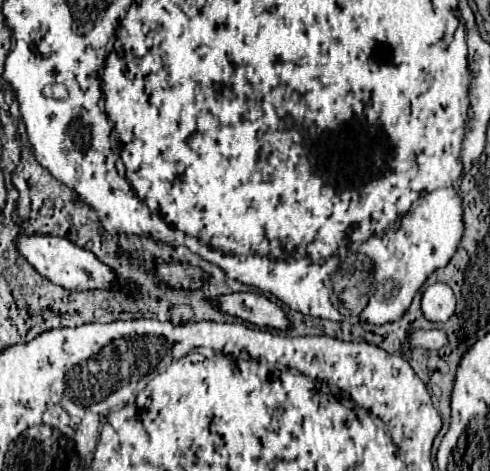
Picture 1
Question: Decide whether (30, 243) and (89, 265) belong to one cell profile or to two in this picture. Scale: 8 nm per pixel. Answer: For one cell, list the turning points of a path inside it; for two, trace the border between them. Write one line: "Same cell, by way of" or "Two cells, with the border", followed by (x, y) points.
Same cell, by way of (54, 251)

